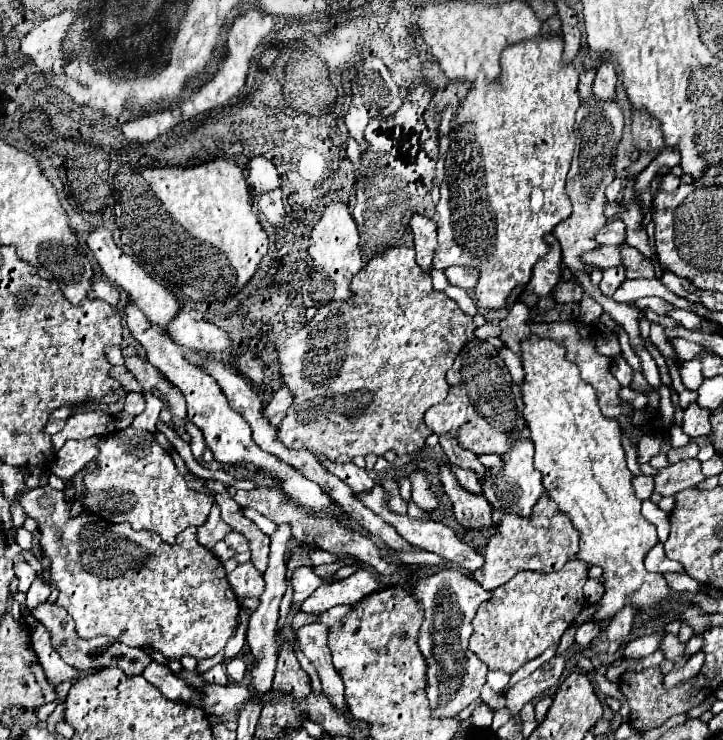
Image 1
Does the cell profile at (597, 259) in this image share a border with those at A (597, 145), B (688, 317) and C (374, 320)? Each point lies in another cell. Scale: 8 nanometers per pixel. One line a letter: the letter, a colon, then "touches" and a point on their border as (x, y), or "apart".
A: touches (584, 261)
B: apart
C: apart

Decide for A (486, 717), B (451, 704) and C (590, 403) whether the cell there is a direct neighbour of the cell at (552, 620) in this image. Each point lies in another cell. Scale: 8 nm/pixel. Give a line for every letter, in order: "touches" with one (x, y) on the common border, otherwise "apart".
A: apart
B: touches (472, 632)
C: touches (583, 560)

